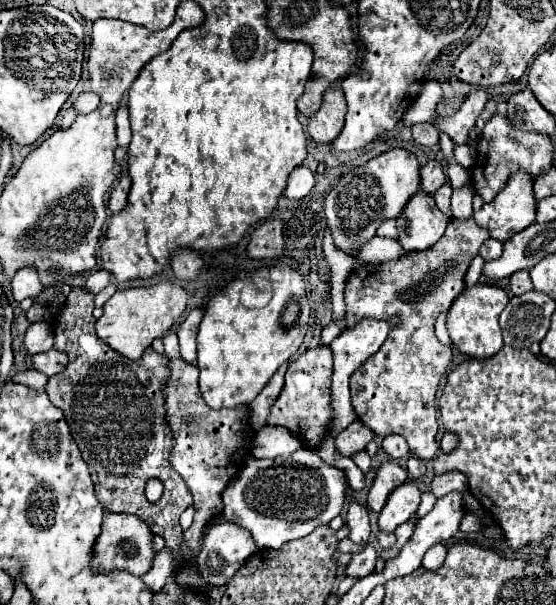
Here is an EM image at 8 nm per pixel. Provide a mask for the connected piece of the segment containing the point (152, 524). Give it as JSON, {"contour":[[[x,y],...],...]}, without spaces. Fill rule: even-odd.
{"contour":[[[73,288],[67,296],[63,312],[55,318],[55,348],[67,352],[69,364],[63,372],[49,378],[47,396],[49,400],[63,410],[65,420],[71,428],[73,440],[77,442],[83,460],[91,470],[91,478],[95,482],[97,500],[109,512],[125,512],[135,514],[147,522],[153,534],[165,538],[167,548],[177,548],[181,544],[181,526],[179,516],[193,504],[191,492],[181,480],[177,472],[173,472],[169,464],[169,452],[173,448],[173,434],[165,420],[165,400],[163,388],[165,380],[169,380],[169,358],[157,354],[153,348],[147,348],[141,360],[127,360],[113,348],[105,346],[99,336],[95,334],[95,318],[93,318],[93,294],[85,292],[83,288]],[[157,478],[163,484],[163,496],[155,504],[145,498],[145,484],[147,480]]]}

